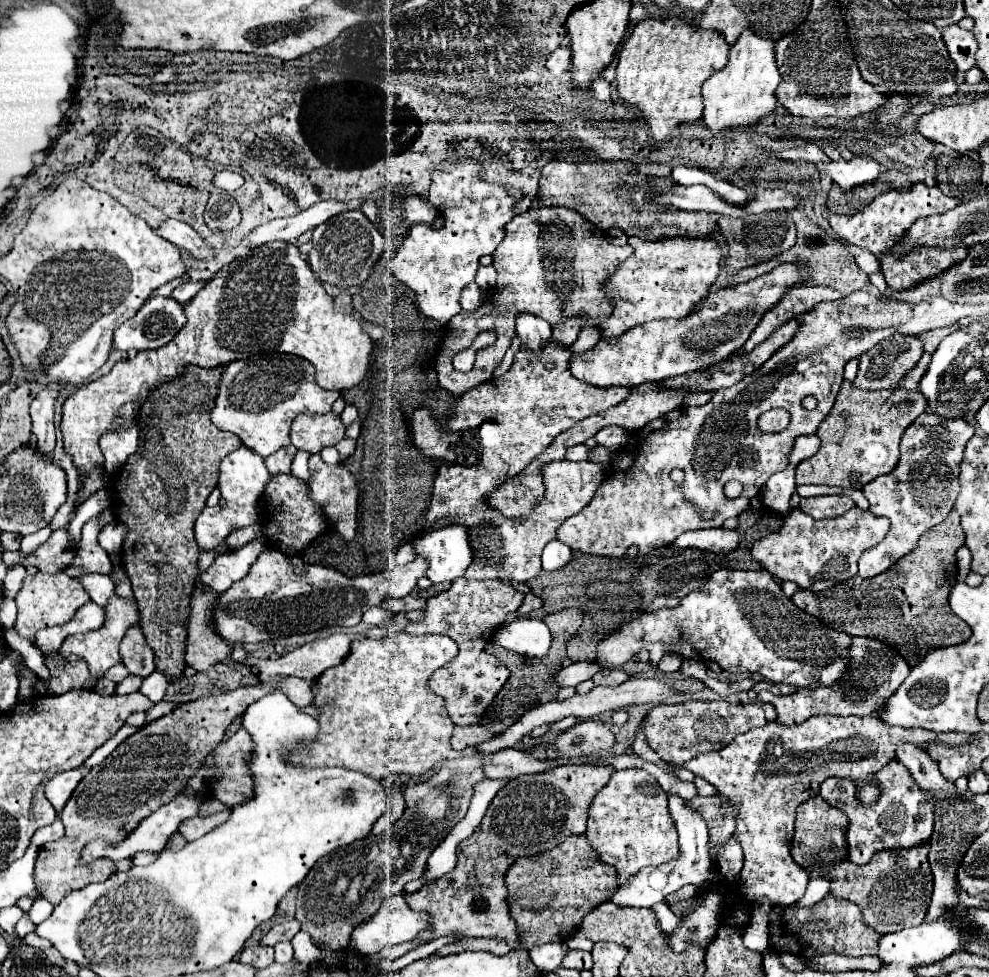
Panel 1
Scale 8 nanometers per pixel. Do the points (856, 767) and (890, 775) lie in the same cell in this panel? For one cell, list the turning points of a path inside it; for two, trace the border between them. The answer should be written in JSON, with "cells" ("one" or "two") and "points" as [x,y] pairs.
{"cells":"two","points":[[877,801],[881,791],[877,786],[875,774],[880,769],[886,767],[888,763],[897,760]]}

